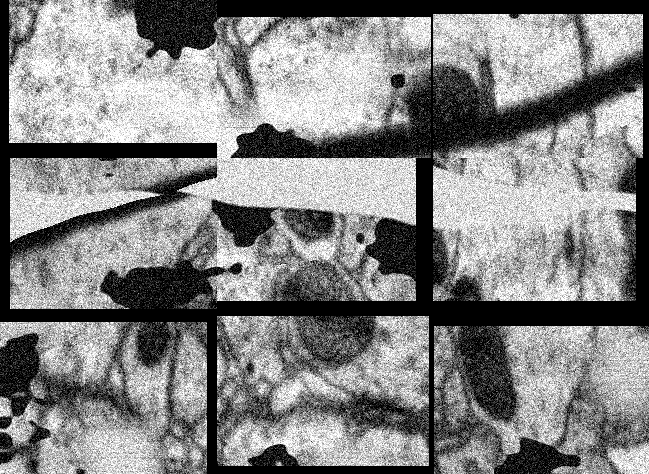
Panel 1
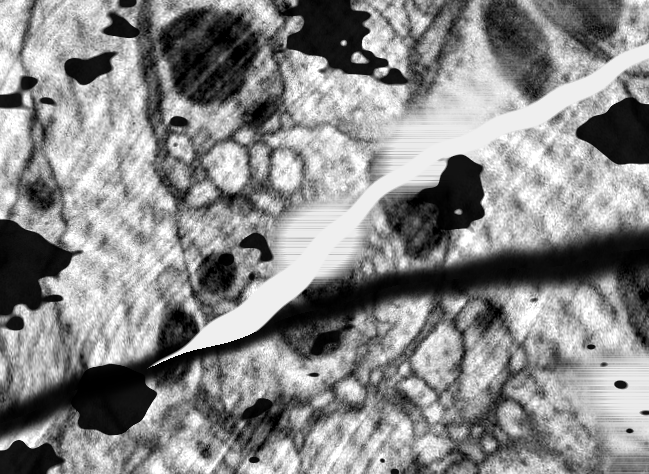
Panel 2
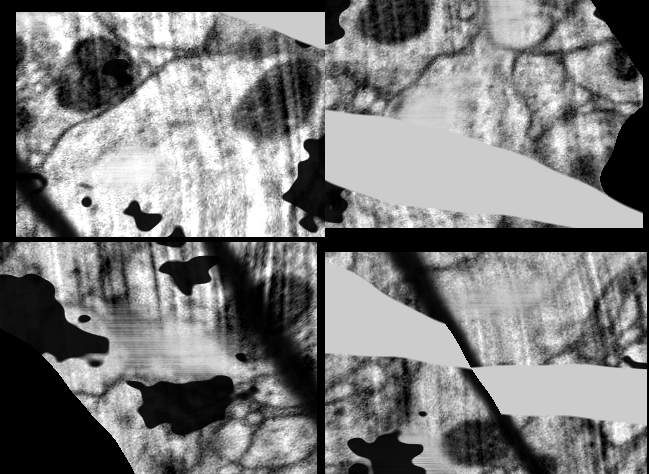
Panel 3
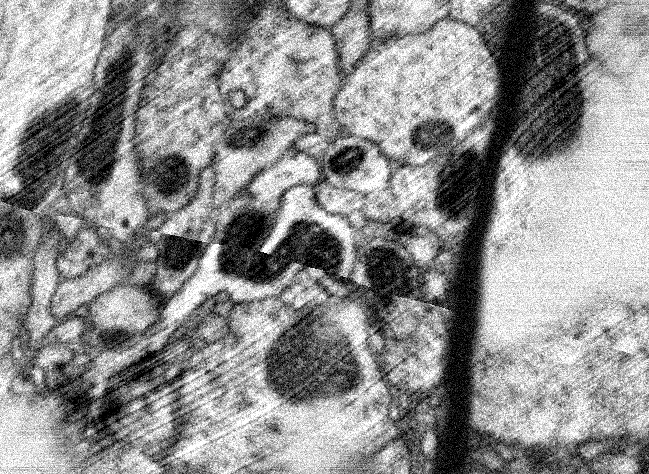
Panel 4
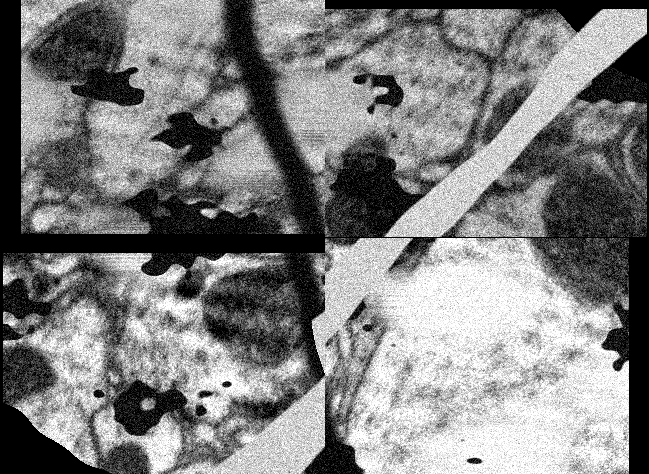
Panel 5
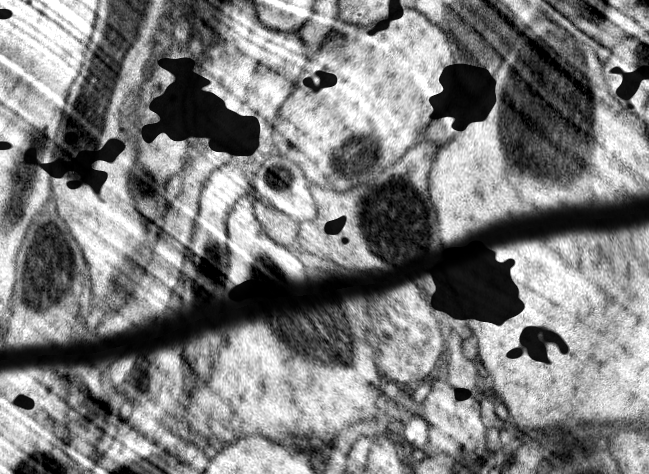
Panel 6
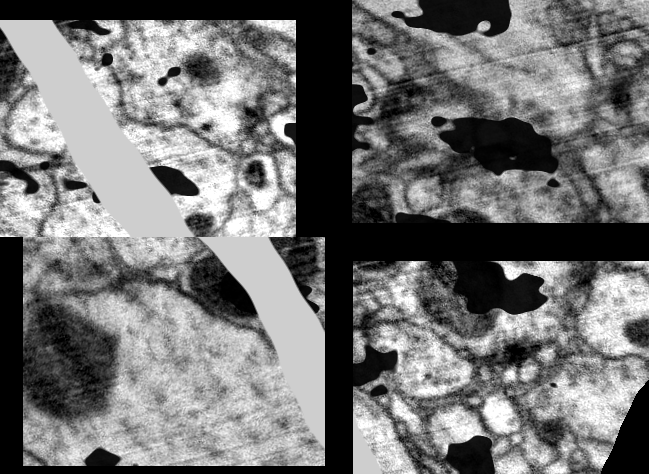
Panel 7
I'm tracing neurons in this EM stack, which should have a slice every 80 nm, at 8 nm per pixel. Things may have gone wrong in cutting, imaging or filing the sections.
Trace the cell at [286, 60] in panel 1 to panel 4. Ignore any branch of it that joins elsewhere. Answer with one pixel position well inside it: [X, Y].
[420, 96]

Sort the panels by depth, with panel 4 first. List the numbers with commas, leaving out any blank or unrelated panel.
4, 6, 5, 7, 3, 2, 1

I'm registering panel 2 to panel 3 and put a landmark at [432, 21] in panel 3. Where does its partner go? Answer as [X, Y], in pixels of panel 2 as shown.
[245, 31]

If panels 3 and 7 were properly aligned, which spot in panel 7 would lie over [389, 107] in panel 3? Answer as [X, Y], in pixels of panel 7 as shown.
[227, 154]

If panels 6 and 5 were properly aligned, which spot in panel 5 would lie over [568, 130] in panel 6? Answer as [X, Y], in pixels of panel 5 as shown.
[609, 281]

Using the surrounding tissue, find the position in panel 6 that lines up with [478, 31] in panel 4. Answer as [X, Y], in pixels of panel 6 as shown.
[438, 26]

